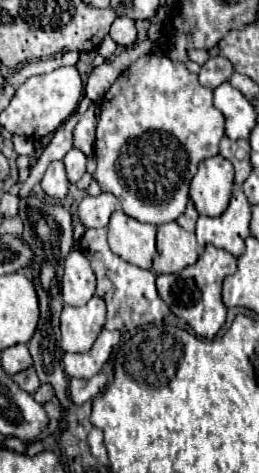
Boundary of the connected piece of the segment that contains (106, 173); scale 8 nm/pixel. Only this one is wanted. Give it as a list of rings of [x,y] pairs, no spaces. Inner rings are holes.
[[[148,53],[140,59],[136,59],[116,81],[114,85],[108,89],[108,93],[104,95],[102,103],[100,103],[100,121],[98,121],[98,127],[96,127],[96,143],[94,143],[94,155],[96,155],[96,179],[102,187],[102,191],[108,191],[112,193],[120,205],[122,205],[122,211],[142,223],[150,223],[150,225],[162,225],[162,223],[170,223],[170,221],[176,221],[184,209],[186,209],[186,203],[188,203],[188,185],[192,181],[192,177],[196,175],[196,169],[198,169],[198,163],[208,159],[208,157],[214,157],[218,155],[218,143],[220,139],[224,137],[224,115],[212,105],[212,89],[208,87],[202,87],[198,83],[198,77],[194,73],[190,73],[186,69],[184,63],[180,61],[172,61],[170,57],[166,55],[156,55],[156,53]]]

